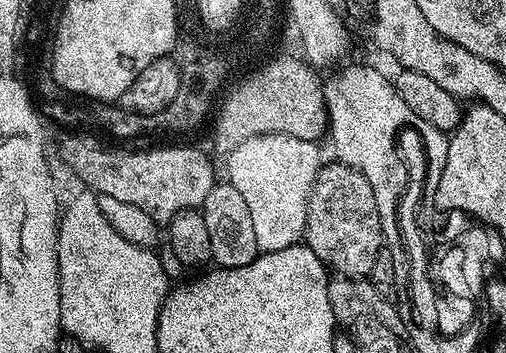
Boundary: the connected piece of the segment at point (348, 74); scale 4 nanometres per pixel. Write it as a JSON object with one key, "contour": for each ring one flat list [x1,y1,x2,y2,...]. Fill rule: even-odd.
{"contour":[[353,62,347,65,339,76,329,80,325,98,329,137,333,140,336,159,358,170,373,186,374,198,378,202,378,214,382,219,386,249,393,251,393,262,397,267,408,269,409,258,403,246,398,220,398,206,407,186,407,172,399,153,397,139,402,128,416,126,425,141,428,164,433,164,433,170,445,170,450,137,417,118,397,92,394,81,391,81,382,69,370,64]]}

